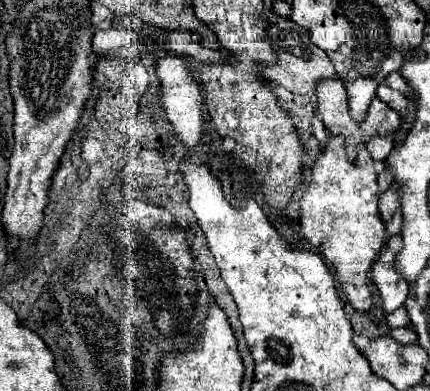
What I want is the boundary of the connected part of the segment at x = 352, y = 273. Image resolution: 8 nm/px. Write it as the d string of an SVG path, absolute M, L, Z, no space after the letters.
M330 136L326 148L322 150L318 162L312 168L312 182L306 188L306 194L300 198L300 230L304 238L318 248L324 262L330 264L330 268L336 274L338 288L344 292L346 300L360 312L370 312L372 308L372 276L370 270L384 246L384 222L380 222L380 210L378 210L378 168L376 162L370 158L366 146L358 146L358 150L364 150L364 160L358 156L358 162L354 164L348 158L348 150L342 136Z

